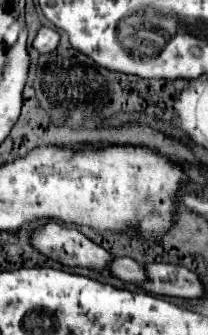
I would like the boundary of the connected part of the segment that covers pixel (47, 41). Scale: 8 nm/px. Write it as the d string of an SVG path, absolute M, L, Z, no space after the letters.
M40 27L38 35L36 35L34 41L32 41L32 47L34 47L38 53L50 53L50 51L56 49L58 39L60 39L60 35L58 35L54 29L50 29L50 27Z

